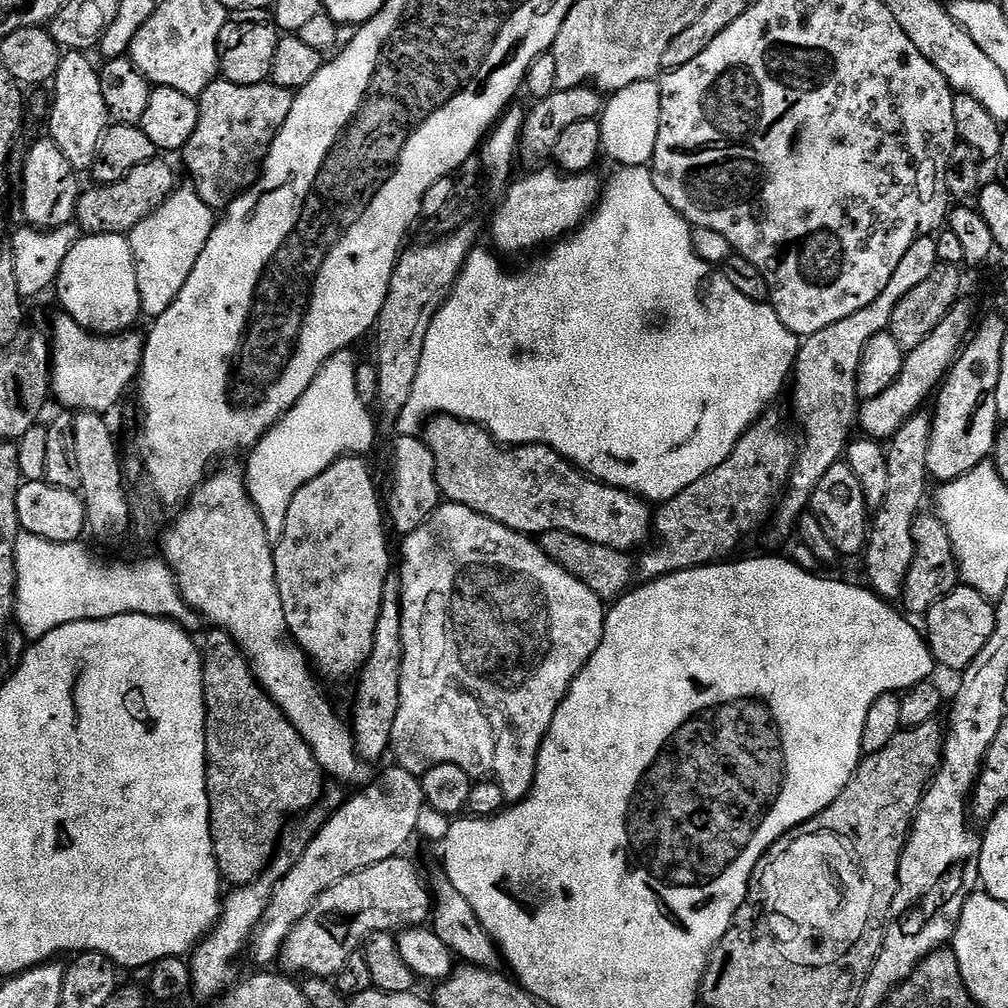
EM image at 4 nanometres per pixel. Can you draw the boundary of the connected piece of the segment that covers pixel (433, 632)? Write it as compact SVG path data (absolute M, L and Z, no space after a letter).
M441 503L436 513L414 534L403 537L404 549L398 552L400 569L400 605L402 606L402 674L400 675L400 697L398 698L398 718L394 718L391 755L396 755L395 763L413 772L417 778L423 777L434 766L453 764L462 766L473 781L492 781L502 790L505 801L524 800L530 794L536 777L536 763L542 742L554 722L558 706L566 698L574 678L590 662L594 650L602 642L606 604L578 578L558 566L540 548L531 535L515 532L474 510L470 506Z

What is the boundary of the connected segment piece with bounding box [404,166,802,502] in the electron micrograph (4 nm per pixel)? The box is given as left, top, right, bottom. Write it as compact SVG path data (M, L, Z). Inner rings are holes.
M620 166L615 170L617 172L609 180L606 180L606 187L603 189L600 202L596 205L591 217L585 220L583 225L577 228L575 232L559 241L549 251L553 252L549 256L542 257L533 268L528 268L525 272L518 273L517 276L511 276L510 273L504 272L503 266L495 260L497 257L487 247L485 247L486 249L480 248L481 246L473 247L472 251L468 253L468 260L464 263L464 269L456 280L456 287L453 288L452 295L444 301L443 306L438 310L438 314L433 318L430 330L426 334L426 346L422 350L422 362L418 370L418 378L414 382L410 402L406 402L404 407L404 416L406 421L408 420L407 431L412 434L419 433L423 429L430 414L443 414L445 416L456 416L459 420L467 420L480 425L485 432L489 432L496 441L505 446L544 444L547 448L554 449L565 460L575 464L584 475L600 481L601 484L608 484L612 488L621 488L624 492L631 492L632 495L639 496L648 502L653 502L652 500L663 502L674 498L682 490L686 490L686 486L698 482L698 478L710 474L710 470L714 470L718 466L722 466L722 462L726 462L726 458L732 453L734 446L744 436L744 431L764 415L766 409L771 405L768 403L783 390L784 383L786 383L786 388L796 367L796 356L800 353L802 340L801 337L795 336L783 324L778 318L778 314L773 310L771 303L759 304L758 301L751 300L742 289L734 288L730 281L720 280L719 274L716 273L719 271L713 265L702 262L702 258L696 256L694 242L692 241L693 225L689 224L679 212L676 212L674 206L670 206L670 202L666 202L666 198L662 198L662 194L658 194L658 186L654 186L654 178L647 167L626 168Z

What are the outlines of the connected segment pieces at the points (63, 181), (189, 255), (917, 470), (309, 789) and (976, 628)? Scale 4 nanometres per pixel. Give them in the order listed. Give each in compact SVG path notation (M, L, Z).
M43 138L28 152L28 161L24 164L24 216L25 221L30 222L31 227L39 230L64 230L67 224L73 223L76 215L76 197L78 187L76 188L77 169L66 162L62 150L58 150L51 139Z
M188 186L177 187L172 197L152 216L148 216L130 233L132 253L136 259L140 310L145 317L161 316L178 298L186 278L194 270L204 241L218 223L217 213Z
M921 410L910 417L886 444L890 466L890 479L886 481L886 502L882 502L882 506L875 509L871 517L868 543L862 553L862 561L864 572L868 575L867 587L889 602L899 601L903 597L906 574L910 574L910 562L914 562L914 522L925 507L924 495L930 485L926 454L930 454L931 433L931 415Z
M212 630L209 633L209 636L204 640L204 644L202 640L202 659L204 662L204 741L206 742L206 786L208 787L208 805L210 806L210 834L212 835L212 845L216 855L216 865L221 877L227 883L229 880L229 885L247 886L253 884L268 869L268 865L272 863L277 855L278 845L285 835L285 833L283 834L284 823L291 816L298 815L297 817L299 817L301 814L315 809L319 805L316 804L319 800L321 803L326 792L326 787L324 788L326 773L320 767L320 763L316 761L316 756L310 750L308 743L301 738L298 730L294 730L294 726L285 718L284 711L261 688L256 680L256 675L252 673L247 656L232 641L232 637L227 632L219 630Z
M958 586L950 594L946 594L946 598L942 598L931 610L926 614L928 620L928 632L926 628L926 639L928 649L932 651L932 656L941 669L949 668L955 674L963 673L964 669L974 662L974 658L978 658L978 653L982 650L982 646L986 646L986 642L990 642L990 634L994 634L994 622L996 621L996 609L993 601L989 597L984 596L978 590L967 586Z

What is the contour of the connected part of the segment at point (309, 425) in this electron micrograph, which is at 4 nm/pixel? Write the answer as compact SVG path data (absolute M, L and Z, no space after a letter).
M345 350L334 354L324 363L322 370L310 382L310 390L298 398L295 406L285 414L282 419L263 436L256 447L247 453L248 468L246 467L246 479L248 493L266 526L266 534L273 542L280 540L286 526L286 512L290 510L290 502L306 482L318 478L334 462L338 462L344 456L353 455L357 451L356 440L364 440L372 432L372 416L369 405L360 403L358 390L356 389L356 370L358 359L355 351Z

